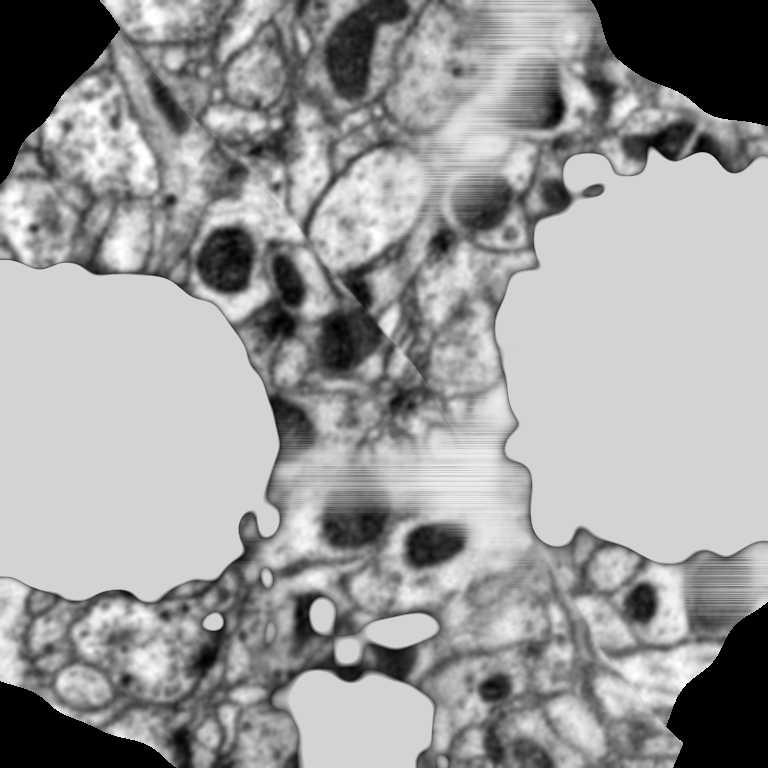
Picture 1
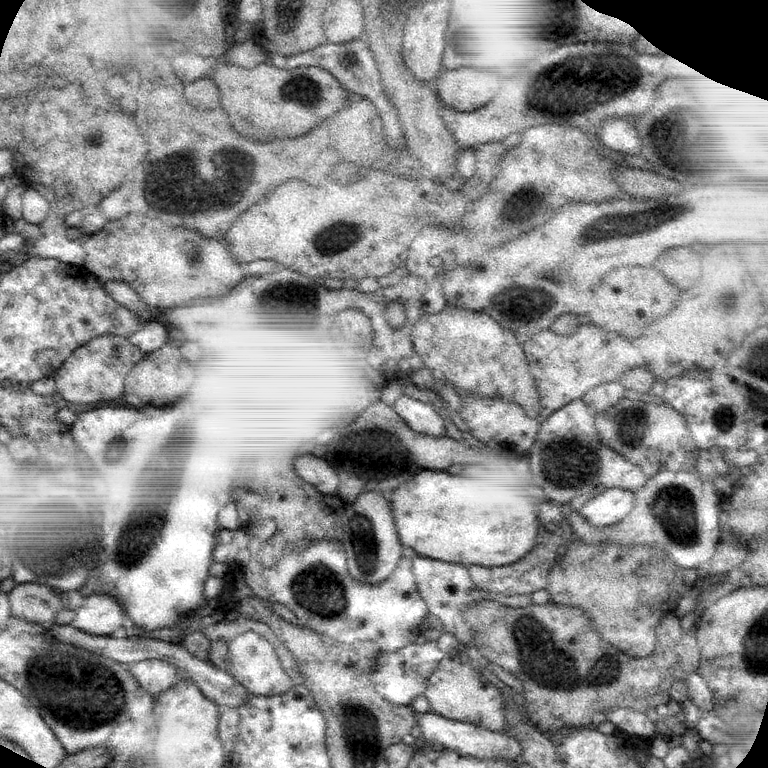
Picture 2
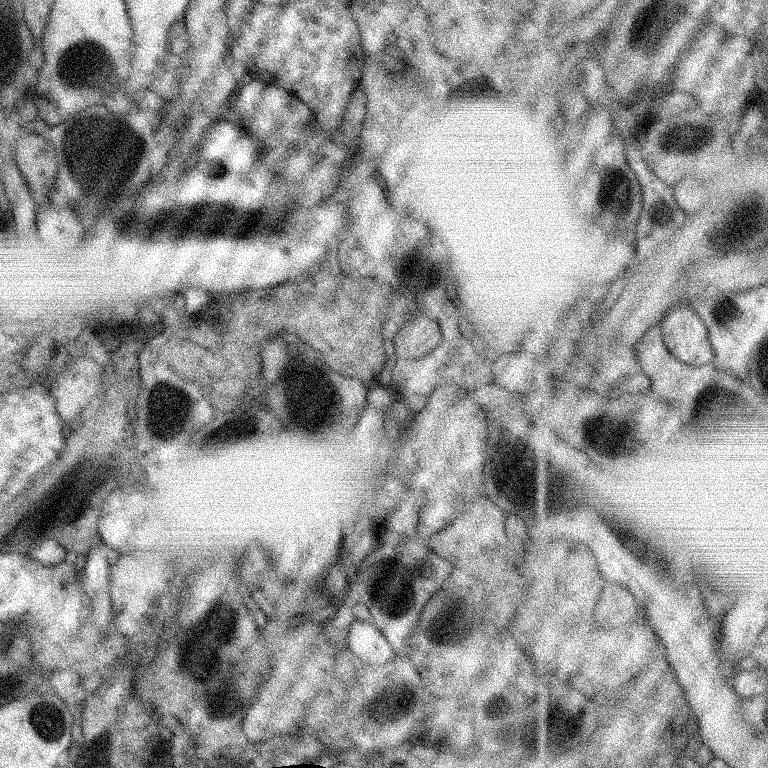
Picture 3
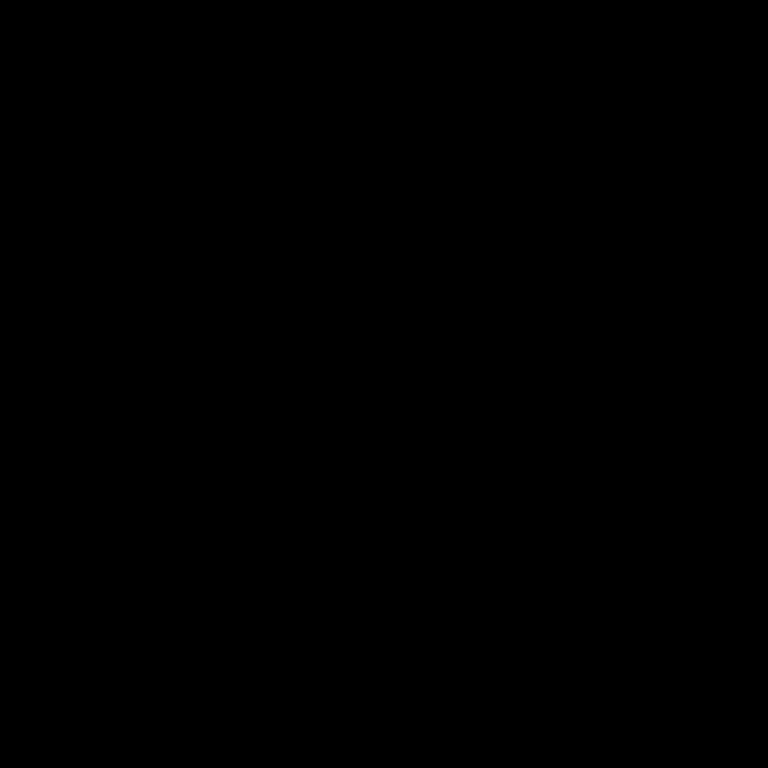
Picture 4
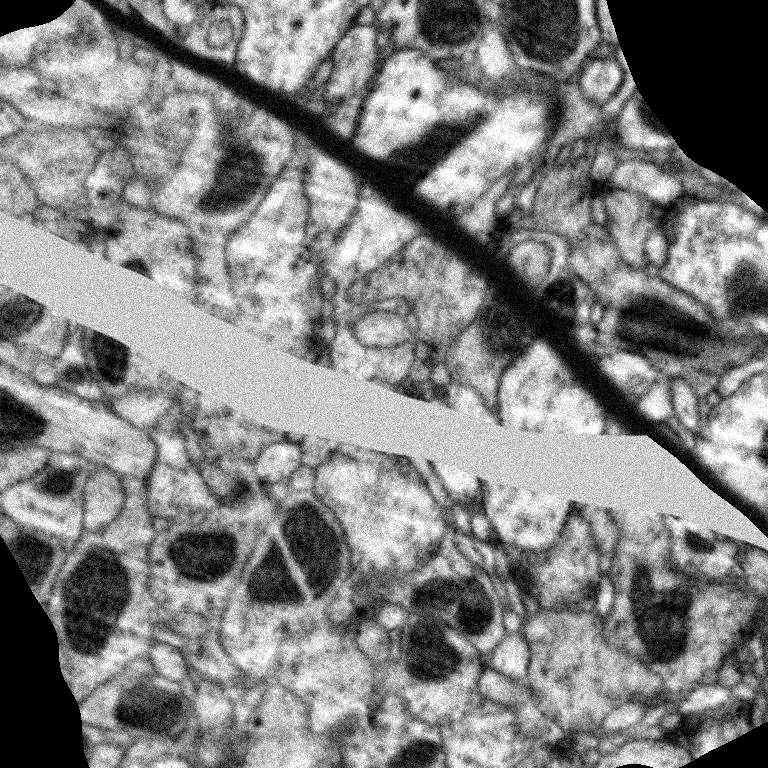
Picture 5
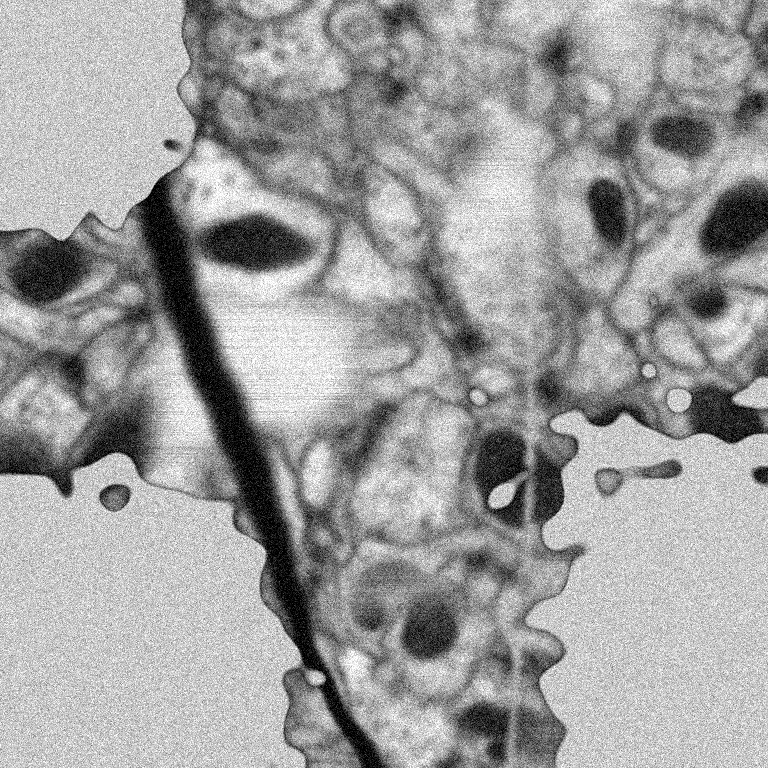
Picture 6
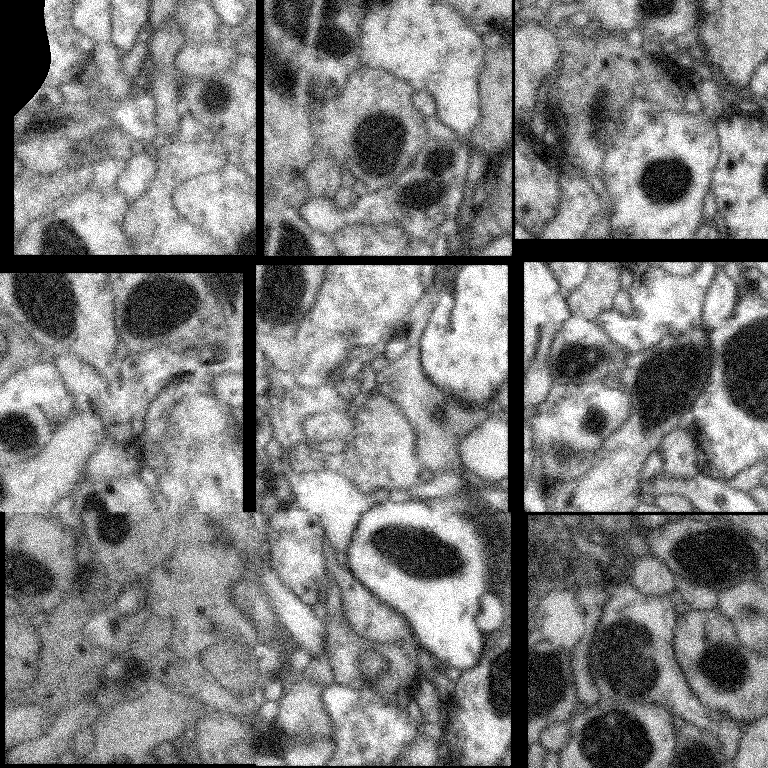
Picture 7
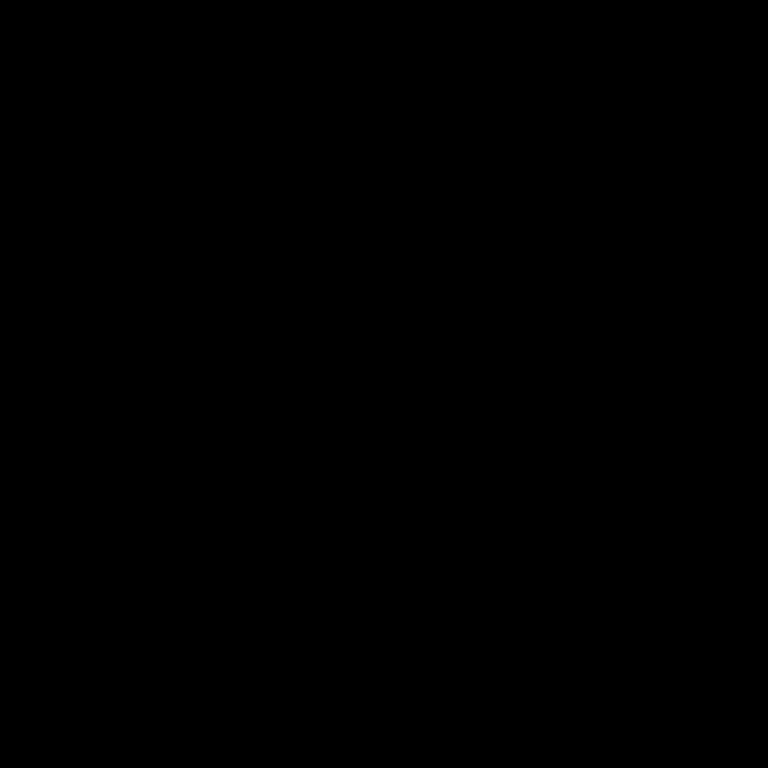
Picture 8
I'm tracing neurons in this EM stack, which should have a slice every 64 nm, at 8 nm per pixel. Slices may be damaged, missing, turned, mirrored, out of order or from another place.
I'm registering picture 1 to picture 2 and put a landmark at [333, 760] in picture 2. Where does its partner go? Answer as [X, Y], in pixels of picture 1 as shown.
[136, 116]

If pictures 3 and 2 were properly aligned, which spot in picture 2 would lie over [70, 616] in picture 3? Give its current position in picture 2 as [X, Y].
[462, 766]

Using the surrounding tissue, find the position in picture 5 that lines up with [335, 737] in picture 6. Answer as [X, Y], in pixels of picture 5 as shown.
[602, 728]

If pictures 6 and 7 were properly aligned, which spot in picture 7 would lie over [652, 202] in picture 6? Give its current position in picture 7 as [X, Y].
[66, 513]

